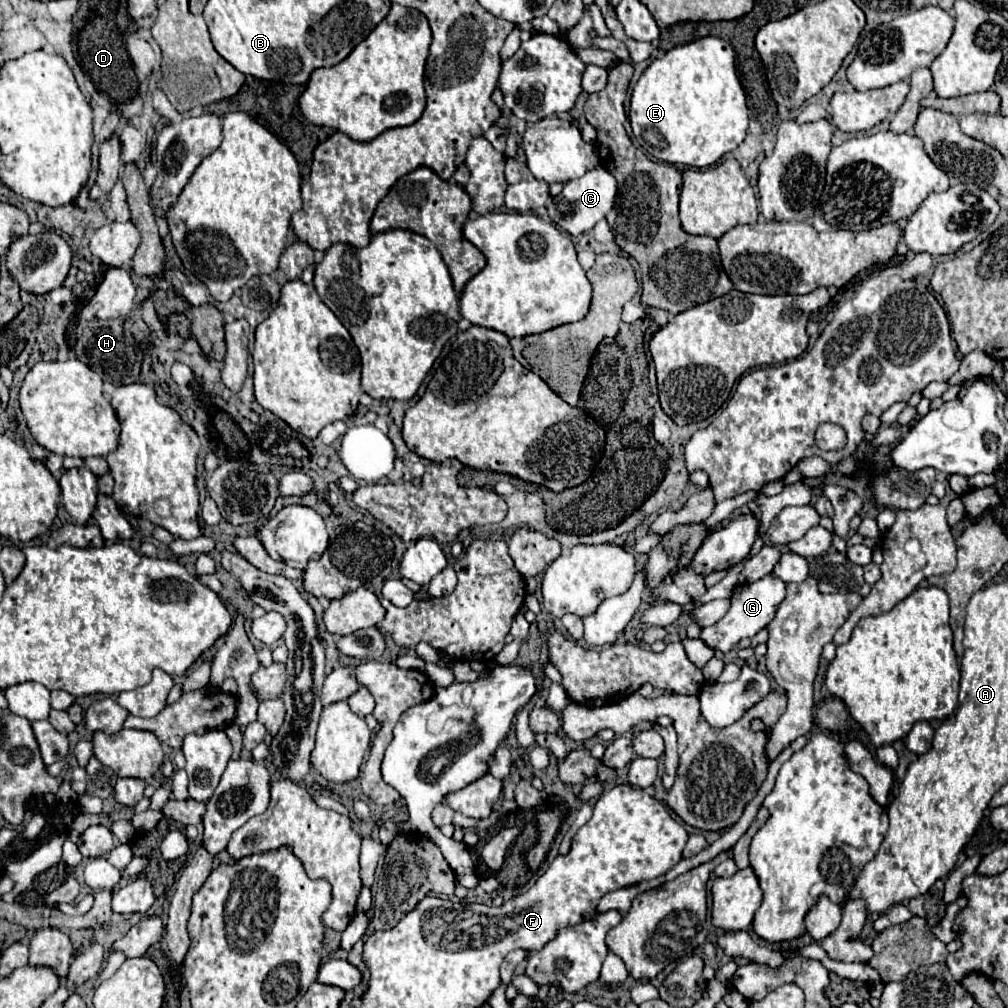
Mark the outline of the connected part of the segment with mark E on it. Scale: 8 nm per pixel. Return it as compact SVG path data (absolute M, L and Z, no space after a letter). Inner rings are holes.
M705 36L691 44L675 46L663 58L653 60L631 92L629 122L637 142L651 156L669 164L705 168L715 164L723 154L735 150L747 134L749 110L745 92L735 72L735 52L731 44L717 36Z

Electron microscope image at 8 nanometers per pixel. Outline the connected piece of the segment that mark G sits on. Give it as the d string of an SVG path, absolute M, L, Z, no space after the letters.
M773 572L763 576L761 580L757 582L751 582L751 584L739 584L735 590L733 590L733 596L731 596L731 608L729 612L719 620L715 622L713 626L707 626L701 630L701 640L713 648L713 650L719 650L723 654L727 654L735 644L739 644L739 640L743 638L753 638L759 630L763 630L775 616L779 604L783 602L785 598L785 582L779 580L779 576L775 576Z

